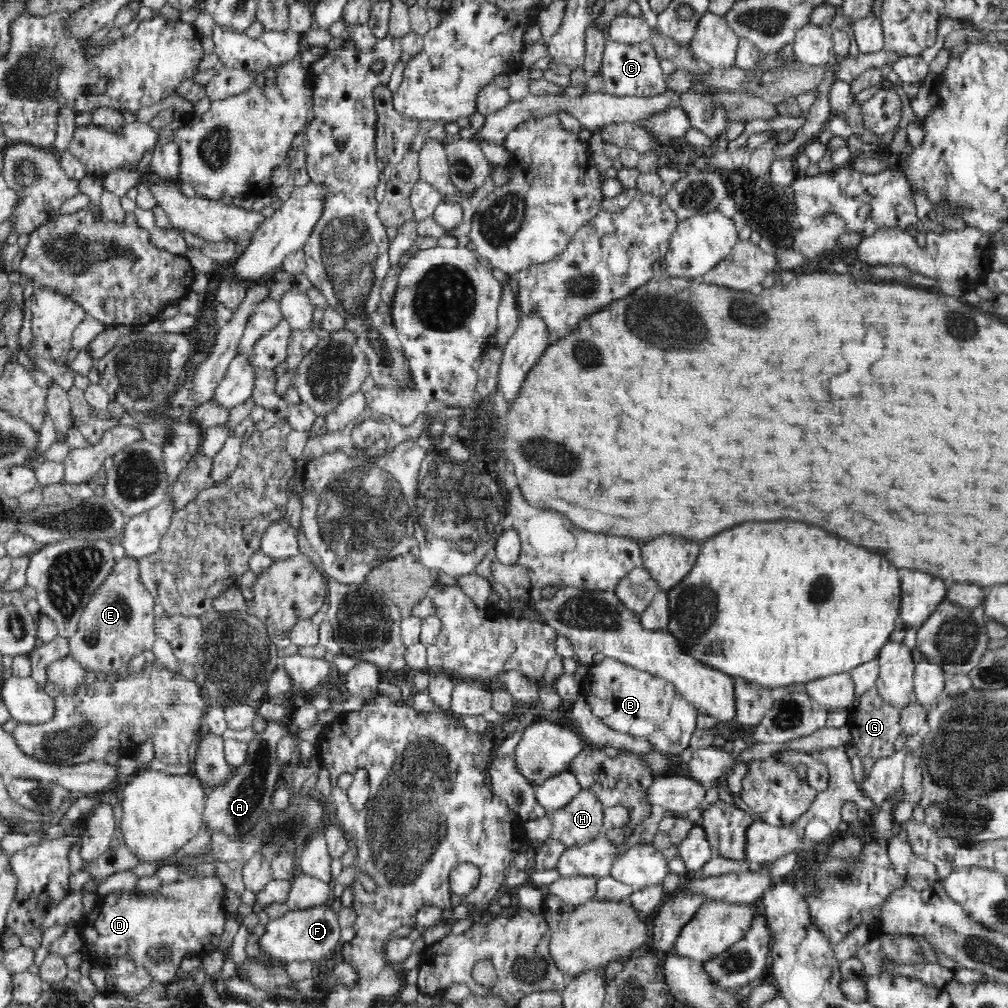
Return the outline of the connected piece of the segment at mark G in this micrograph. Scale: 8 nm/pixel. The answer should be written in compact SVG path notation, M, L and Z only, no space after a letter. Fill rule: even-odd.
M872 687L868 692L853 700L849 706L849 713L847 726L851 732L851 741L857 748L857 756L863 763L867 778L876 761L881 757L892 755L897 750L894 743L902 732L900 723L898 723L901 710L891 707L890 704L883 701L878 695L878 691Z

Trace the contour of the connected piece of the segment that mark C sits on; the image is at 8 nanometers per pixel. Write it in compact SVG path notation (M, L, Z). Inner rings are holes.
M608 39L605 43L603 67L601 68L604 77L602 92L620 97L660 95L667 88L666 77L660 65L661 61L649 40L639 44L627 44Z

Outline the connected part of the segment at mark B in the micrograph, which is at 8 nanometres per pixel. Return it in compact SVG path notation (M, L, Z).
M604 657L600 663L591 664L585 675L584 687L583 696L590 710L610 728L636 739L648 740L652 748L662 753L681 754L689 748L699 712L669 680Z

